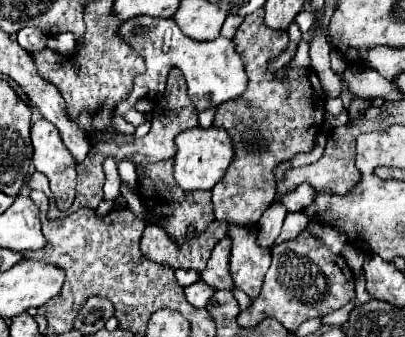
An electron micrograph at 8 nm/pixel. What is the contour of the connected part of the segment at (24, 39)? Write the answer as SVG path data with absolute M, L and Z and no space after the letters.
M26 26L26 30L18 32L18 44L28 52L42 50L46 46L46 40L46 34L42 34L42 30L34 30L34 26Z

